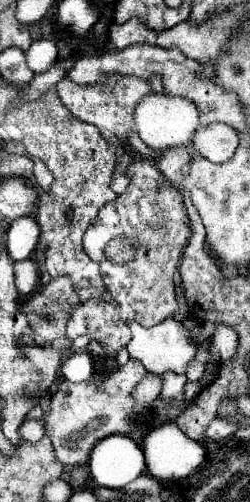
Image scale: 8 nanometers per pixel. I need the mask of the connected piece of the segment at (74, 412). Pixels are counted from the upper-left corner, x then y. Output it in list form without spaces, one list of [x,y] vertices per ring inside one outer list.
[[[130,360],[126,366],[120,366],[104,384],[90,386],[88,382],[62,382],[58,392],[52,394],[52,404],[46,414],[46,430],[54,446],[56,460],[62,462],[66,468],[82,466],[88,462],[90,452],[96,442],[102,438],[116,434],[116,430],[122,430],[122,426],[132,424],[134,414],[130,414],[132,408],[132,392],[136,384],[146,376],[146,368],[142,364]]]

